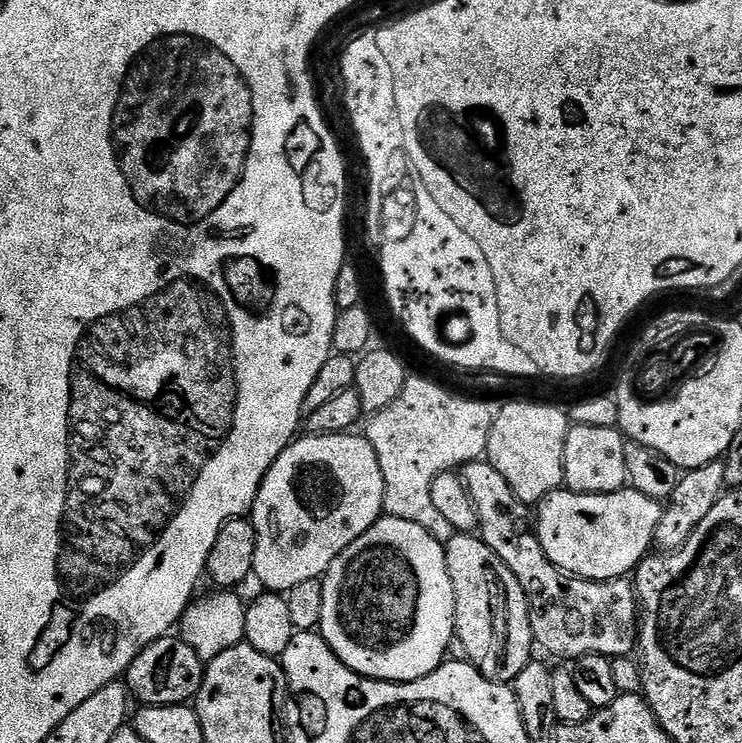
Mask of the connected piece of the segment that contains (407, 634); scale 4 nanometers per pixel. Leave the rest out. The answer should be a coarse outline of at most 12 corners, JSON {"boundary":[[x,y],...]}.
{"boundary":[[381,516],[322,577],[319,635],[409,684],[456,635],[445,545]]}

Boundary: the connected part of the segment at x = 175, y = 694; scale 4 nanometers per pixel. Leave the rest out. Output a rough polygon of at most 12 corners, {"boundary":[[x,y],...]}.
{"boundary":[[179,635],[150,642],[130,662],[137,705],[195,701],[205,661]]}

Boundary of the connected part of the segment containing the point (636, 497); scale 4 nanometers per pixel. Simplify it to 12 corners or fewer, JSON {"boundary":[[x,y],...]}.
{"boundary":[[631,486],[551,492],[534,512],[546,558],[619,580],[649,555],[661,501]]}

